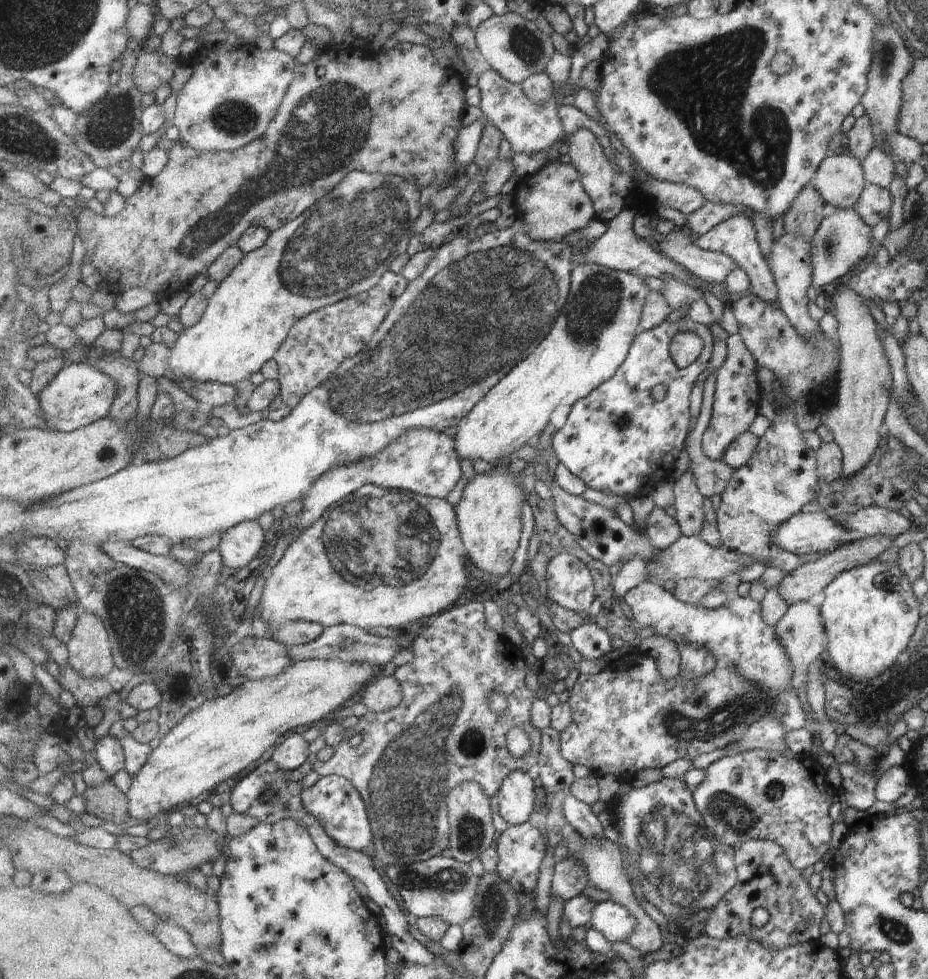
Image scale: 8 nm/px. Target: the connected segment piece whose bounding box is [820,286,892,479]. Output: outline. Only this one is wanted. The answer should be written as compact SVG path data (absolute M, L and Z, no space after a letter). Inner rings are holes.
M837 286L836 293L828 298L828 310L838 322L840 349L834 406L820 413L820 424L829 429L842 454L841 479L854 476L873 456L883 430L883 416L892 385L890 368L876 337L875 322L863 300L847 286Z

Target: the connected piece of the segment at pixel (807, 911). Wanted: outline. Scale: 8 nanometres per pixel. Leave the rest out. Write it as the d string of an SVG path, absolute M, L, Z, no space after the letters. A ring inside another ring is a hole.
M750 840L736 849L734 863L738 883L711 907L702 932L721 940L749 935L772 951L819 938L815 924L823 920L824 908L813 898L814 892L801 878L801 872L788 861L777 843ZM757 908L764 908L768 914L766 924L760 928L751 922L751 916Z

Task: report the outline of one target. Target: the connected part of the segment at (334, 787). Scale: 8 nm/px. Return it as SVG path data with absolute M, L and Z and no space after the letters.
M344 776L320 777L313 786L305 789L300 797L305 810L320 820L327 834L331 835L340 845L354 851L365 850L371 844L373 845L374 834L364 798L357 787L353 786L351 781L345 780Z

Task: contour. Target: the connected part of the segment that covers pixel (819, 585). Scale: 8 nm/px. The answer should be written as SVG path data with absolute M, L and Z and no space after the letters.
M879 535L855 539L836 548L832 553L825 553L815 561L803 563L800 567L785 573L781 581L774 588L776 588L777 594L787 606L799 601L817 599L825 586L839 573L861 566L872 558L875 558L879 553L888 548L892 540L890 537Z

